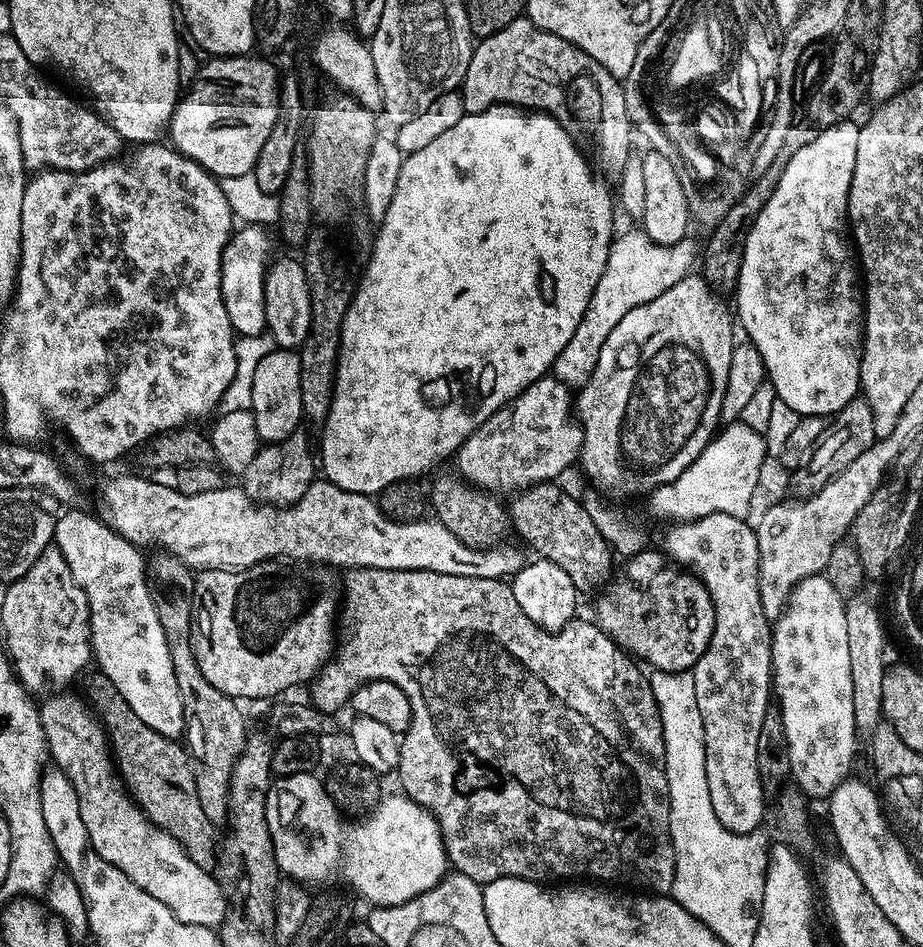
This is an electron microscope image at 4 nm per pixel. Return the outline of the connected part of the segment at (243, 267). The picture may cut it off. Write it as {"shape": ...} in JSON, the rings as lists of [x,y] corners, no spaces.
{"shape":[[[244,224],[243,226],[237,227],[233,231],[232,236],[226,242],[226,246],[222,250],[222,266],[220,267],[220,277],[222,278],[222,302],[226,306],[226,314],[230,318],[232,323],[233,333],[239,334],[241,337],[247,338],[250,336],[259,336],[265,331],[266,328],[266,302],[264,301],[264,278],[268,271],[268,266],[270,263],[270,255],[268,256],[268,251],[271,250],[272,244],[268,241],[268,232],[267,227],[258,225],[258,224]]]}

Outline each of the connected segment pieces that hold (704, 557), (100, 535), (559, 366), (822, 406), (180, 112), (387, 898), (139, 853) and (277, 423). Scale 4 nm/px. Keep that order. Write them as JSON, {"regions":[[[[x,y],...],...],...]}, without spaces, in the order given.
{"regions":[[[[710,514],[701,520],[689,520],[687,522],[676,522],[671,525],[668,537],[662,545],[663,551],[671,559],[681,566],[687,566],[695,571],[700,580],[707,586],[710,598],[714,602],[714,634],[710,638],[710,646],[702,654],[702,658],[696,663],[695,668],[691,669],[694,678],[694,694],[698,694],[698,710],[702,714],[702,726],[704,734],[704,749],[706,750],[706,778],[710,789],[710,802],[714,806],[714,814],[726,830],[746,834],[747,832],[757,831],[761,827],[760,823],[764,820],[764,803],[766,797],[762,790],[762,782],[758,778],[758,739],[759,731],[762,730],[762,718],[770,707],[770,693],[772,687],[772,635],[770,633],[770,621],[764,616],[762,610],[762,598],[758,594],[758,538],[756,529],[749,521],[742,516],[731,516],[730,514]]],[[[64,510],[56,517],[56,535],[54,537],[55,547],[66,558],[66,562],[70,566],[70,574],[78,582],[78,586],[82,586],[82,590],[88,599],[90,606],[90,630],[92,641],[92,654],[94,664],[97,664],[99,671],[106,678],[110,678],[110,682],[114,682],[114,686],[118,686],[118,694],[122,694],[122,698],[126,698],[126,702],[130,702],[130,710],[134,710],[134,714],[138,714],[138,718],[142,718],[142,722],[146,722],[146,726],[150,726],[154,730],[158,730],[158,734],[163,736],[171,736],[173,738],[183,737],[184,734],[184,711],[182,710],[182,694],[178,694],[178,678],[174,678],[174,662],[170,662],[170,646],[166,646],[166,634],[162,634],[162,622],[158,622],[158,610],[154,610],[154,602],[152,601],[152,589],[150,587],[149,577],[146,575],[146,556],[144,556],[139,547],[131,544],[126,538],[122,538],[113,528],[109,528],[99,515],[87,516],[84,512],[68,512],[72,510]]],[[[642,230],[624,232],[612,241],[612,252],[608,255],[608,265],[598,278],[598,286],[590,298],[590,306],[586,306],[586,314],[582,314],[582,322],[578,322],[578,330],[562,346],[562,354],[552,363],[551,371],[556,379],[567,384],[569,389],[579,390],[584,387],[594,366],[598,362],[598,354],[602,354],[602,346],[606,338],[610,338],[610,330],[634,310],[634,306],[642,306],[658,294],[670,290],[674,282],[686,278],[698,264],[698,244],[692,238],[679,240],[678,243],[665,246],[656,244]]],[[[855,119],[843,120],[840,124],[830,126],[814,138],[802,150],[798,150],[792,156],[787,157],[786,163],[780,171],[780,177],[776,183],[776,189],[770,194],[770,198],[762,206],[762,210],[754,218],[749,226],[742,254],[742,270],[734,289],[736,304],[734,312],[738,317],[738,324],[744,327],[743,335],[758,346],[758,352],[762,354],[762,362],[766,373],[767,383],[772,384],[776,391],[777,400],[786,402],[790,410],[794,410],[801,416],[827,416],[835,417],[842,411],[847,403],[851,402],[860,392],[860,354],[864,347],[864,314],[865,305],[862,303],[862,276],[858,271],[858,260],[855,255],[848,256],[850,252],[850,225],[848,222],[848,195],[850,194],[850,182],[854,178],[854,158],[858,158],[858,134],[860,124]]],[[[256,54],[247,56],[218,56],[215,58],[205,59],[205,64],[196,72],[196,77],[192,80],[192,85],[187,85],[186,91],[181,95],[180,101],[176,103],[176,109],[172,115],[172,120],[168,124],[167,135],[172,136],[170,139],[171,147],[181,152],[184,156],[189,156],[191,160],[196,160],[205,170],[211,172],[217,178],[226,176],[247,176],[255,169],[258,162],[258,154],[262,154],[262,146],[266,138],[270,138],[270,130],[274,130],[274,122],[280,113],[280,81],[281,73],[276,73],[276,68],[268,60],[259,60]]],[[[312,772],[276,776],[266,798],[266,822],[274,842],[276,865],[285,877],[295,878],[310,886],[320,884],[331,876],[341,876],[372,906],[405,904],[439,884],[450,868],[438,822],[422,805],[403,794],[385,795],[373,812],[359,818],[345,818],[324,789],[321,777]]],[[[52,696],[45,704],[39,705],[40,721],[44,737],[48,743],[48,754],[55,767],[68,775],[74,790],[78,794],[78,810],[82,810],[82,823],[86,826],[86,834],[94,846],[94,850],[106,862],[110,862],[130,877],[146,894],[158,898],[162,906],[166,906],[182,922],[194,926],[216,928],[223,924],[228,914],[229,897],[219,879],[213,873],[202,870],[198,862],[194,862],[186,854],[186,850],[168,832],[164,832],[149,820],[140,805],[126,791],[118,769],[110,755],[108,734],[100,723],[95,712],[83,699],[76,696]]],[[[273,347],[256,363],[250,410],[256,415],[261,441],[284,440],[290,433],[301,427],[304,411],[300,389],[300,358],[293,349]]]]}

